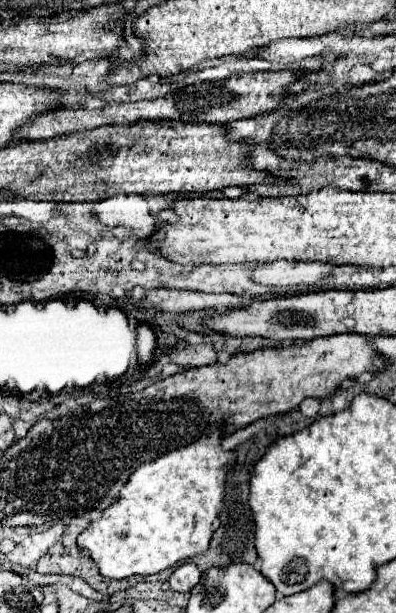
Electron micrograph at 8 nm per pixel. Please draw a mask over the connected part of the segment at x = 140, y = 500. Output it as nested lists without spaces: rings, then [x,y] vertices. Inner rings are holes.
[[[214,430],[210,434],[200,436],[192,446],[184,446],[184,450],[172,450],[172,454],[164,454],[156,458],[156,462],[148,462],[148,466],[140,466],[136,474],[124,486],[124,494],[108,506],[100,520],[94,520],[78,538],[80,548],[88,550],[92,560],[98,564],[100,572],[108,578],[128,578],[132,574],[156,574],[180,560],[188,560],[196,554],[204,554],[210,546],[210,540],[216,532],[214,522],[224,510],[224,478],[236,466],[236,454],[222,448],[222,430]]]

